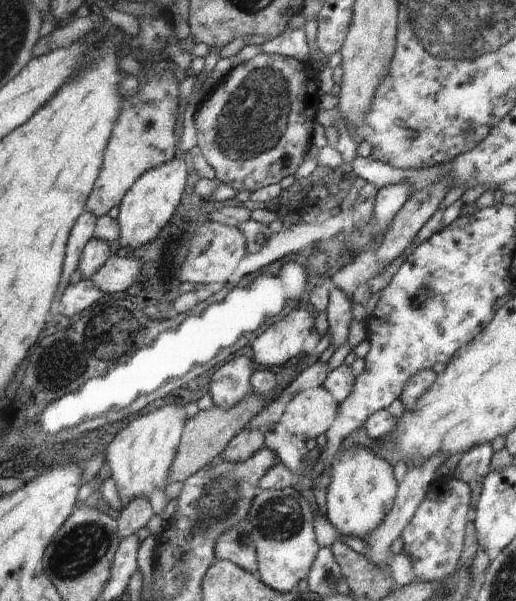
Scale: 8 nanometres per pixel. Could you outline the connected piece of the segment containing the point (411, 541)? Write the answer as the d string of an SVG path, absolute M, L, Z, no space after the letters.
M454 478L450 481L434 479L431 484L432 488L401 534L404 540L402 552L410 559L418 582L445 581L457 570L468 522L466 516L472 488Z

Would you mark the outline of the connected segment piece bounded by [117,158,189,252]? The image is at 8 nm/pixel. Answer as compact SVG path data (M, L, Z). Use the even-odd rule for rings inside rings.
M172 159L170 162L145 172L126 191L119 204L117 221L120 229L120 244L122 249L135 250L150 244L158 238L162 228L170 222L181 196L186 190L189 168L183 159Z

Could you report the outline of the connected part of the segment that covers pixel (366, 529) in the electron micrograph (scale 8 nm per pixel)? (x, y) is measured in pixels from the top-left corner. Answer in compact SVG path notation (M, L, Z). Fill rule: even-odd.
M364 446L342 451L339 460L332 465L332 478L326 494L327 519L338 534L367 539L392 510L398 487L392 464L382 456Z

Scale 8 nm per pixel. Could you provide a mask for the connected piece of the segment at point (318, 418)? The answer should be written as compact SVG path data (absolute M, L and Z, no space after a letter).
M322 385L296 393L288 403L281 423L302 441L318 438L333 425L338 402Z

